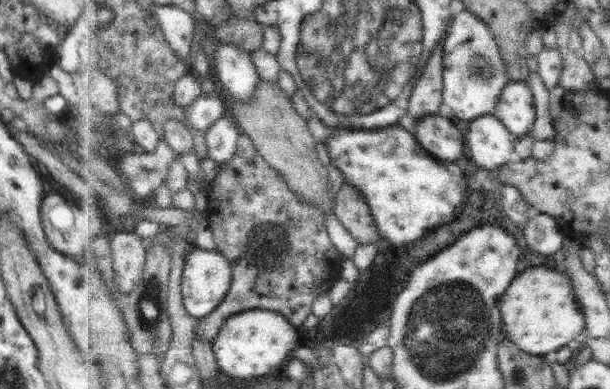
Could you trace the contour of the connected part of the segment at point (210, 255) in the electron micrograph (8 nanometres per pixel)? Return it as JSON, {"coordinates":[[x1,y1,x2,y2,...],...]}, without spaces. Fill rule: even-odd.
{"coordinates":[[198,247,189,253,186,260,185,281,183,282,184,301,190,314,200,321,214,315,214,312,222,306,223,301,230,296,234,285,234,269,229,258,218,248,203,250]]}

